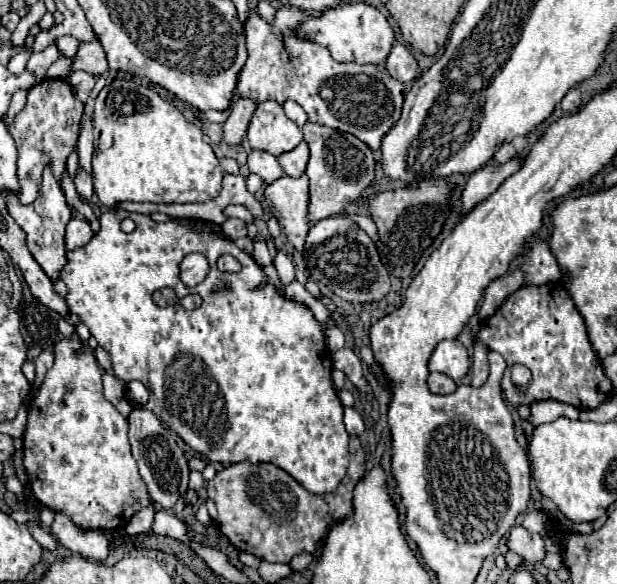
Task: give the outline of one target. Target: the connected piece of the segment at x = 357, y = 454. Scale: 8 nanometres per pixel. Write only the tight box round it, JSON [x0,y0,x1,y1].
[208,435,364,563]

